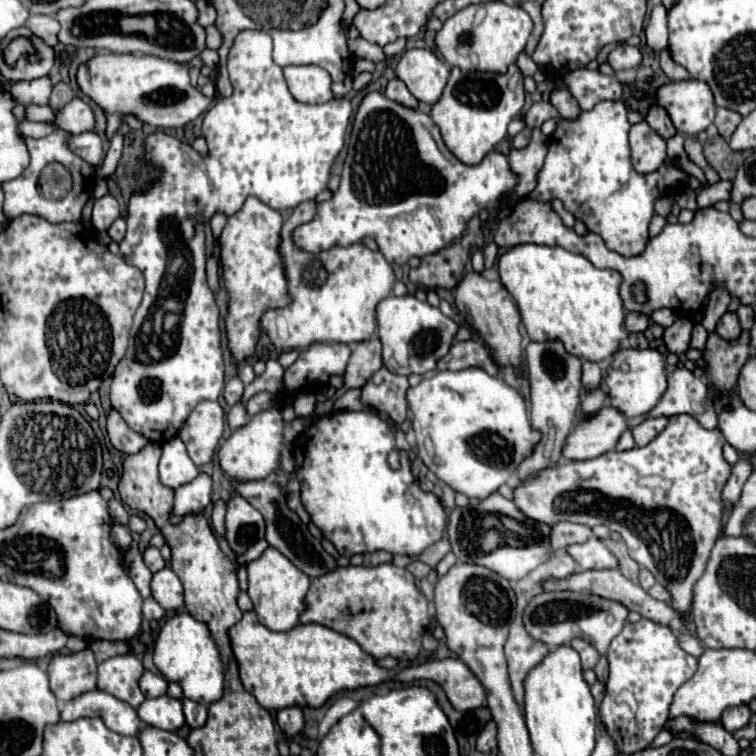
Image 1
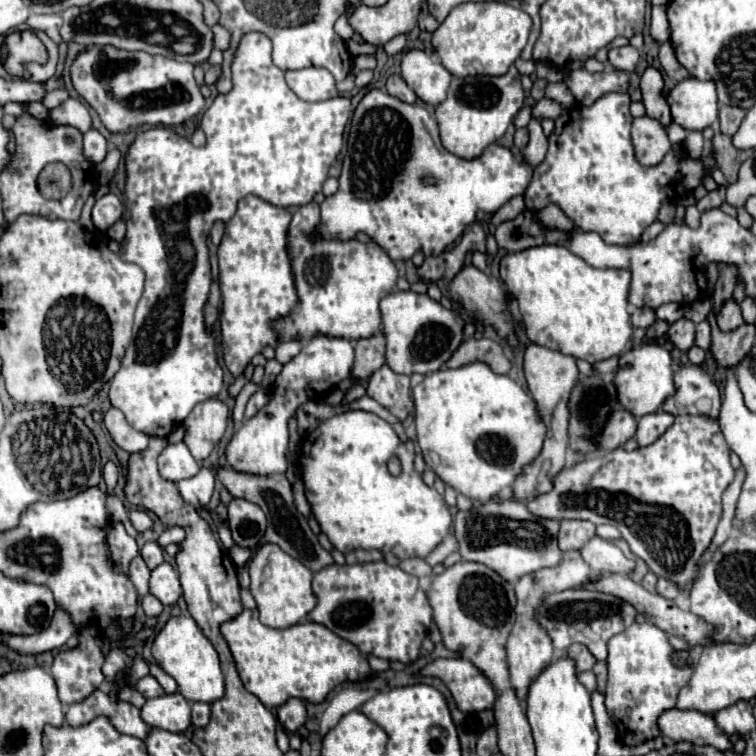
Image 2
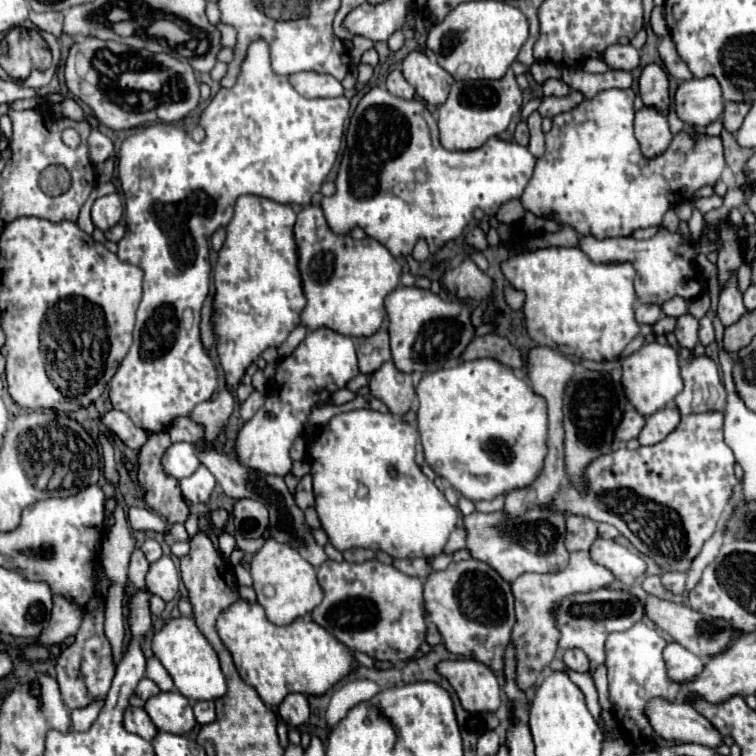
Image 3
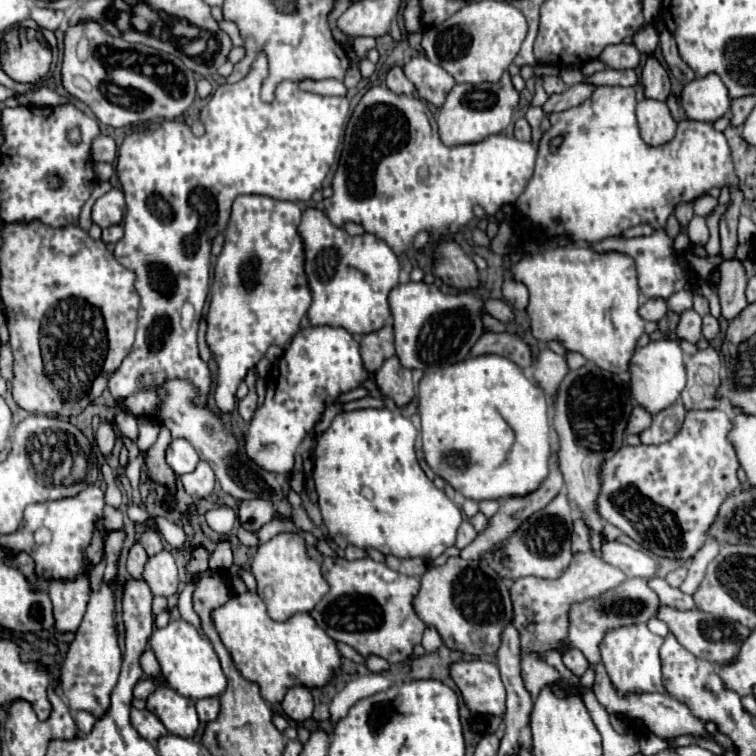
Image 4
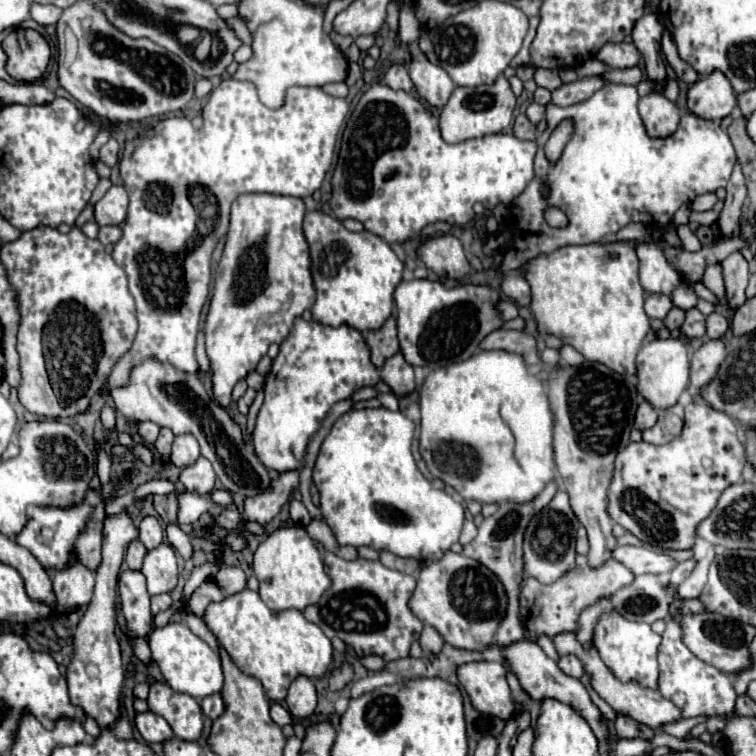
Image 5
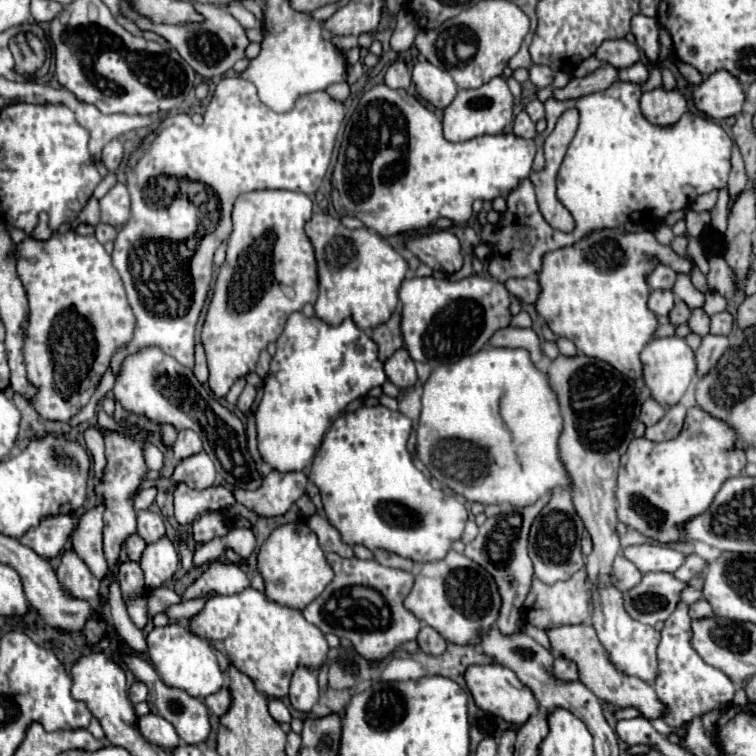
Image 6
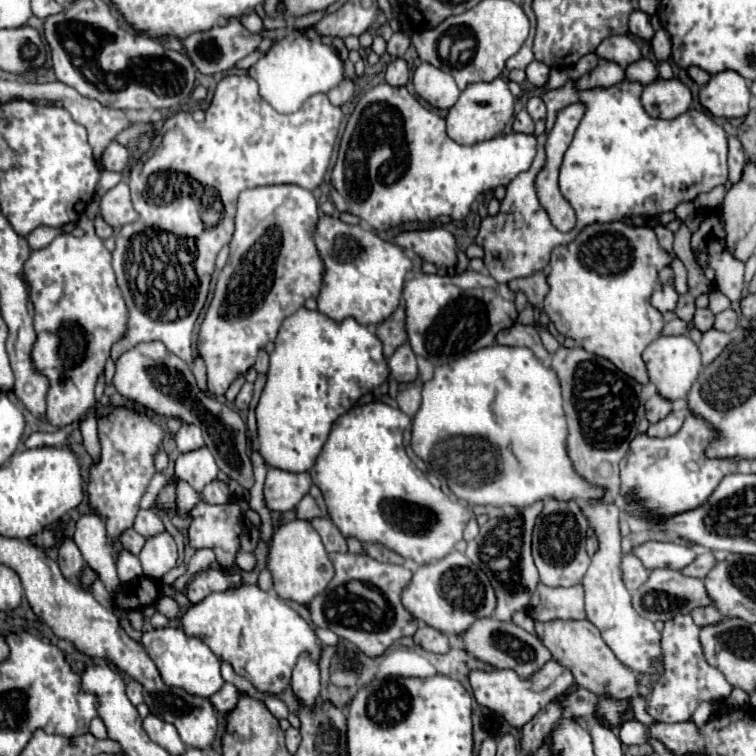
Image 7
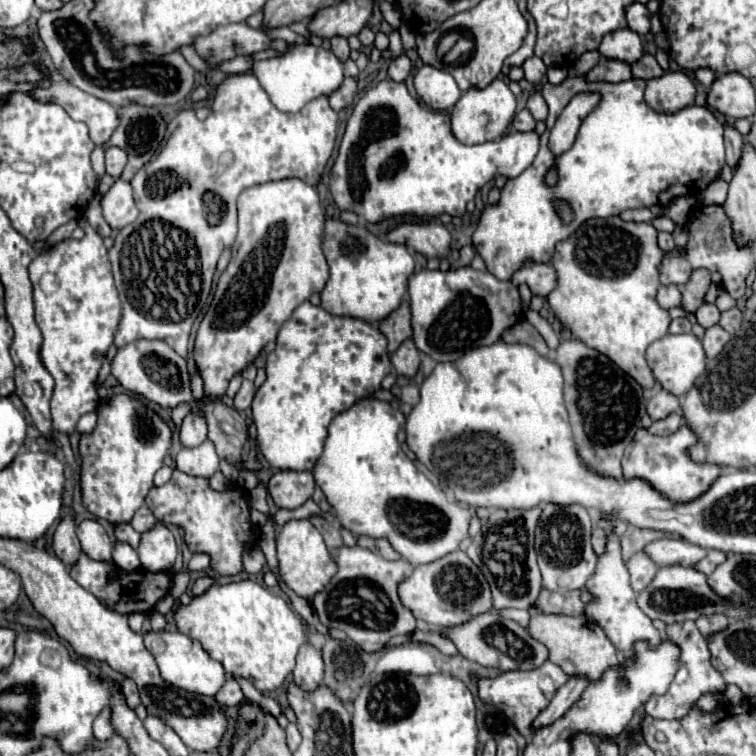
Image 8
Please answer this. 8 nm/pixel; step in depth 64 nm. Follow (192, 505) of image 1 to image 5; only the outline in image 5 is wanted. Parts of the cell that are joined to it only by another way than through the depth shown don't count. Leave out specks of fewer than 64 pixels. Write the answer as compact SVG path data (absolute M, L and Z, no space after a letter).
M200 456L194 464L190 464L188 468L180 470L178 480L186 486L186 490L190 492L200 492L200 494L208 494L214 490L214 482L216 482L216 474L212 464Z

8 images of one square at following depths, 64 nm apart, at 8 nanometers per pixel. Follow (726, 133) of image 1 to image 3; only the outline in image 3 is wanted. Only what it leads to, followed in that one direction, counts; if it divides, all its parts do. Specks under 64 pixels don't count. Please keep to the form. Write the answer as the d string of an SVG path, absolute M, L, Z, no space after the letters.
M726 102L726 110L724 110L724 118L722 118L724 120L724 128L734 134L742 126L748 110L750 110L750 104Z

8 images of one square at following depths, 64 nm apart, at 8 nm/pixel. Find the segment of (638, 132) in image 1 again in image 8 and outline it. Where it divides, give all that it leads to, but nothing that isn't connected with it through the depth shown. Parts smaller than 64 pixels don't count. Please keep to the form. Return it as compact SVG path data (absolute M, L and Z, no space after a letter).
M666 72L646 82L646 102L656 112L678 112L694 104L696 86L684 72Z

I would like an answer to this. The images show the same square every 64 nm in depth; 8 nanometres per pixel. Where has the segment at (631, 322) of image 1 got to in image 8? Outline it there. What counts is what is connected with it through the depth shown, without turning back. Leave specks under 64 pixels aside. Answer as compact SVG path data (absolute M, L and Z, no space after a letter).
M668 284L668 286L660 286L656 298L658 298L658 304L660 304L662 308L670 310L670 308L674 308L674 306L680 306L682 294L680 294L680 290L678 290L676 284Z

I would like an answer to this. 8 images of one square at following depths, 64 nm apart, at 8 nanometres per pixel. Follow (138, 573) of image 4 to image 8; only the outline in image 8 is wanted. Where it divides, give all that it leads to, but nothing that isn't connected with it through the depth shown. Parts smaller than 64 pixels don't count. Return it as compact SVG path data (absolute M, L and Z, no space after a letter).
M124 522L124 524L116 524L116 526L114 526L114 536L116 536L118 542L128 542L132 548L138 548L140 534L138 534L128 522Z

